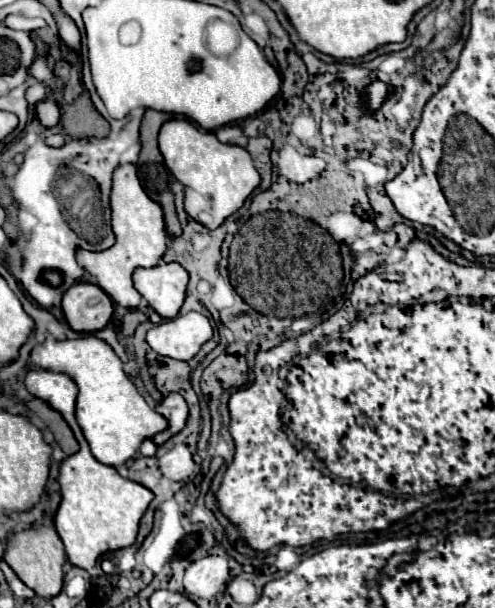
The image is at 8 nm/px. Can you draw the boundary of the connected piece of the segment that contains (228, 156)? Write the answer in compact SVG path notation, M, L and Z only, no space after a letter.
M171 119L161 127L159 149L175 179L185 187L185 211L207 229L217 229L261 183L251 155L243 147L221 143L214 132L199 129L187 119Z

